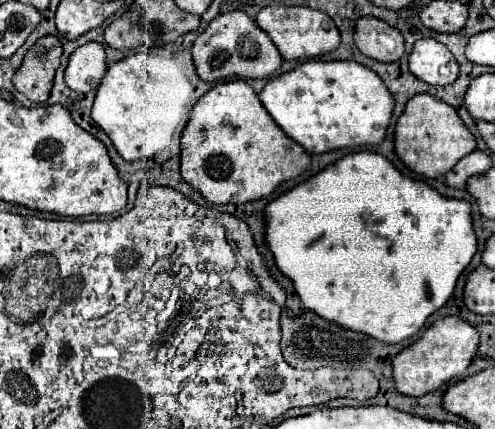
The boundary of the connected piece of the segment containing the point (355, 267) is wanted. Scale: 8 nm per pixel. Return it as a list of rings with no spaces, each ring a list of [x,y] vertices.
[[[371,152],[347,154],[347,156],[339,158],[337,162],[325,166],[315,176],[307,178],[305,182],[297,184],[295,188],[291,188],[291,190],[283,192],[281,196],[277,196],[275,200],[271,200],[265,206],[265,244],[271,250],[273,260],[275,260],[277,268],[281,270],[281,274],[293,282],[295,292],[307,310],[311,310],[317,316],[321,316],[333,324],[339,324],[347,330],[363,332],[363,334],[367,334],[375,340],[387,342],[387,344],[397,344],[405,338],[411,338],[413,334],[417,334],[423,328],[425,320],[451,298],[453,286],[455,286],[459,274],[463,272],[463,268],[471,262],[473,254],[477,252],[477,238],[475,238],[473,224],[471,224],[471,204],[469,202],[455,200],[455,198],[443,198],[437,190],[433,190],[425,182],[403,176],[385,156],[371,154]]]

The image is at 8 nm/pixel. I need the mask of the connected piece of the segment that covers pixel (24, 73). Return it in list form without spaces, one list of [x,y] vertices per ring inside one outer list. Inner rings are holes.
[[[57,36],[39,38],[35,46],[25,52],[21,66],[13,76],[13,86],[31,102],[45,102],[49,98],[61,54],[63,48]]]

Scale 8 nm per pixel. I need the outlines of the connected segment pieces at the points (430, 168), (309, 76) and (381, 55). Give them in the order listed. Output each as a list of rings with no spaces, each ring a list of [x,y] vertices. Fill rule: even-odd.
[[[429,94],[413,96],[407,102],[403,114],[397,118],[395,154],[415,174],[439,178],[439,176],[447,174],[455,166],[457,160],[461,160],[463,156],[467,156],[473,150],[475,150],[475,138],[463,126],[457,110]]]
[[[307,60],[269,80],[259,92],[259,100],[277,126],[309,154],[379,144],[379,140],[383,142],[385,138],[393,114],[393,96],[383,80],[353,60]]]
[[[363,16],[355,24],[355,46],[359,48],[361,54],[375,58],[379,62],[395,62],[403,56],[405,46],[403,46],[403,36],[399,30],[391,28],[387,22],[373,18],[373,16]],[[379,34],[387,34],[395,40],[395,50],[389,52],[385,46],[379,42]]]

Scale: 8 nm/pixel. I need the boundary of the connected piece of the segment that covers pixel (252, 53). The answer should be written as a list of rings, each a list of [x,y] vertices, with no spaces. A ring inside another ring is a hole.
[[[237,10],[215,16],[209,26],[195,38],[191,52],[197,76],[205,82],[217,82],[227,76],[239,76],[241,80],[273,76],[279,72],[283,62],[271,38],[245,12]]]

